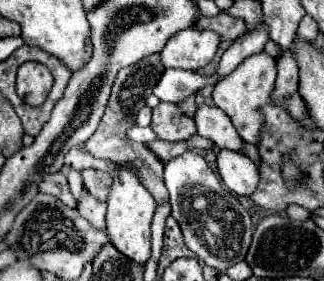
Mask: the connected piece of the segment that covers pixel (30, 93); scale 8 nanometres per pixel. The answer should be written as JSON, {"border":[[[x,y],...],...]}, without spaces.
{"border":[[[36,66],[36,70],[18,70],[16,88],[24,102],[40,106],[52,88],[52,74],[46,66]]]}

